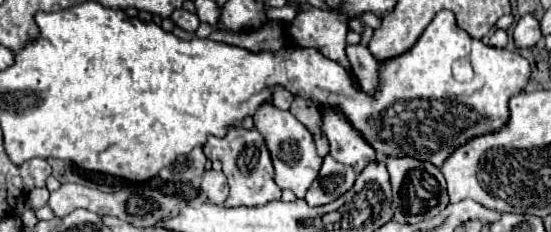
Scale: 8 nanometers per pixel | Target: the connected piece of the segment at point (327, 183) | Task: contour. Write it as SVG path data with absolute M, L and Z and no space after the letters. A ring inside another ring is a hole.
M331 155L323 159L323 167L319 171L319 177L309 187L305 201L309 205L325 205L341 197L345 191L353 187L357 173L351 165L335 161Z

